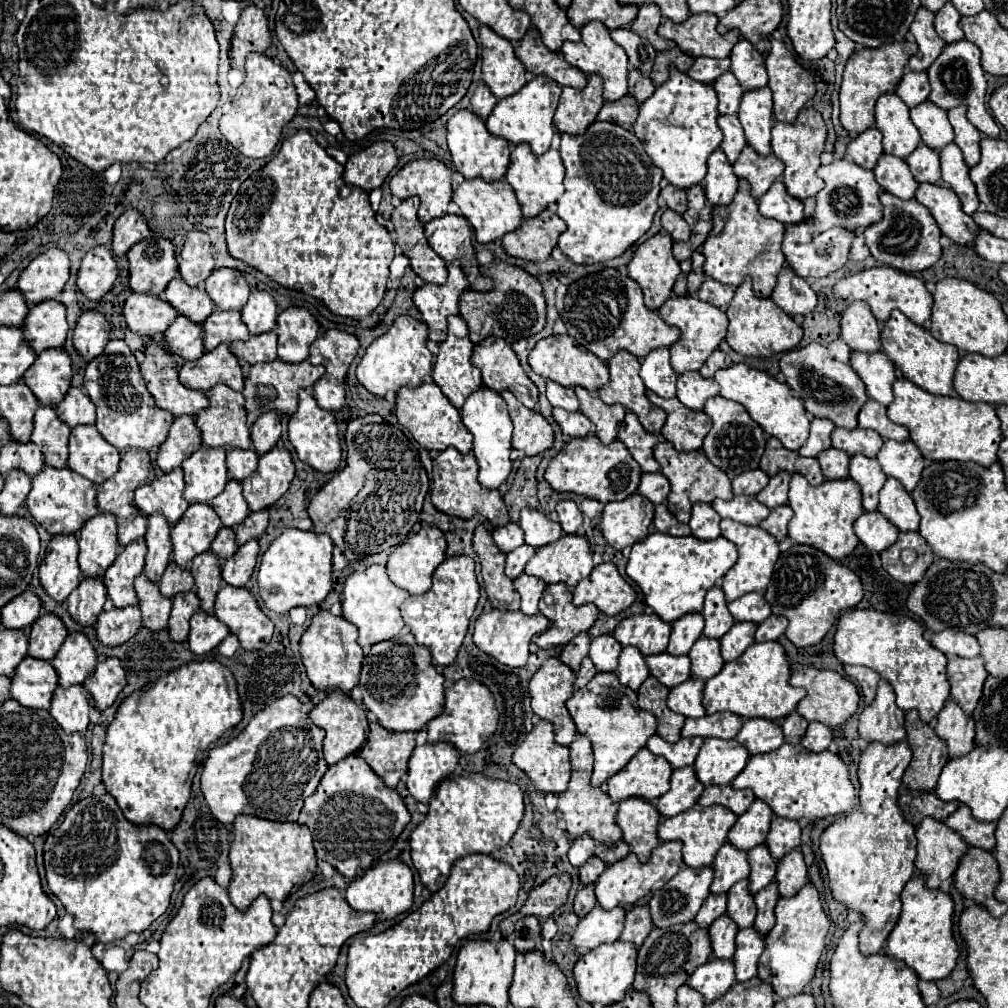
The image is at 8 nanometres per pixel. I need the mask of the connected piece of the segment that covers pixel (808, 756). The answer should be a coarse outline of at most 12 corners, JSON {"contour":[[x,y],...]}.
{"contour":[[782,744],[752,756],[750,788],[790,820],[854,808],[848,766],[828,750]]}

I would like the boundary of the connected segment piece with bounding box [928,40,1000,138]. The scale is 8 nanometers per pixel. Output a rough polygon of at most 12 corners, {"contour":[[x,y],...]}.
{"contour":[[946,44],[928,70],[930,102],[966,106],[988,138],[998,126],[986,110],[980,50]]}

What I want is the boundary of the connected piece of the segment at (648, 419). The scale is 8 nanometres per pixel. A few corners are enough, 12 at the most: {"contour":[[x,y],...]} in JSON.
{"contour":[[626,350],[608,362],[604,404],[634,412],[646,432],[660,432],[666,412],[646,398],[640,362]]}

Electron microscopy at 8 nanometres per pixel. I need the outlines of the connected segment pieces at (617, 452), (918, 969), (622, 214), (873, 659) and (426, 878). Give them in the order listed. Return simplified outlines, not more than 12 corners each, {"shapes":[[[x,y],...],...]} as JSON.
{"shapes":[[[620,440],[566,442],[544,478],[608,504],[634,494],[640,466]],[[918,874],[886,954],[920,980],[946,978],[958,960],[952,898]],[[634,132],[562,134],[574,264],[622,256],[652,226],[662,170]],[[852,608],[832,652],[894,688],[934,724],[950,698],[946,656],[908,616]],[[484,774],[444,780],[410,836],[434,894],[468,854],[510,842],[518,784]]]}

